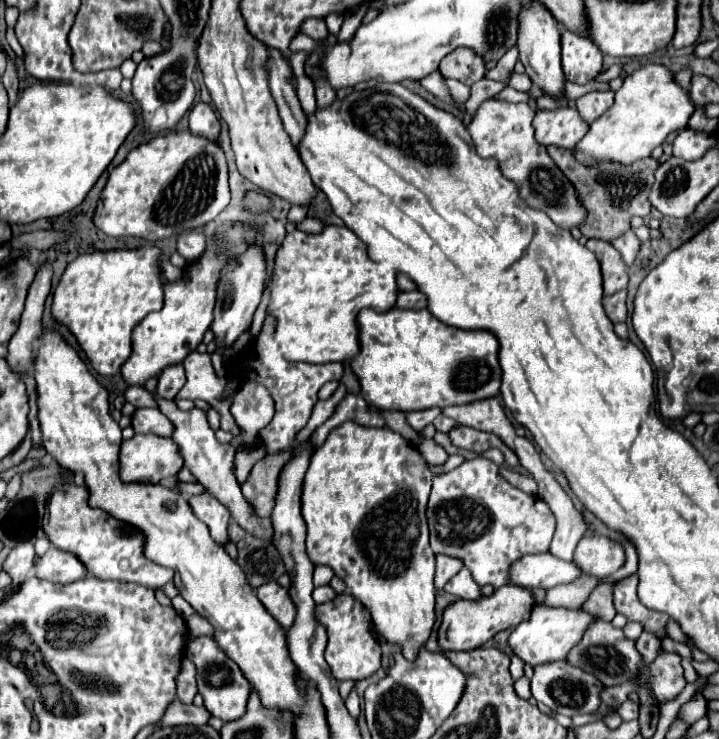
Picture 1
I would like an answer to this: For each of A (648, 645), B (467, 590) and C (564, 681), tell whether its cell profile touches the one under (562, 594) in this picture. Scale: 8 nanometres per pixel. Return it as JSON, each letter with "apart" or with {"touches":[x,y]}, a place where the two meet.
{"A":"apart","B":"apart","C":"apart"}

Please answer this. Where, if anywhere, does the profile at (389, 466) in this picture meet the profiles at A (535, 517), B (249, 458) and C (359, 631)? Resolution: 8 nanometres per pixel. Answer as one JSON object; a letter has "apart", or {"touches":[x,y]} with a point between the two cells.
{"A":{"touches":[426,517]},"B":"apart","C":{"touches":[361,603]}}

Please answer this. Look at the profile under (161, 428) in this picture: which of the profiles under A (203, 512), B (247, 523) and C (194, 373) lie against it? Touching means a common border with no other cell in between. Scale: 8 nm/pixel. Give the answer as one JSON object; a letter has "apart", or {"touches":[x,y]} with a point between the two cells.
{"A":"apart","B":{"touches":[168,418]},"C":"apart"}

